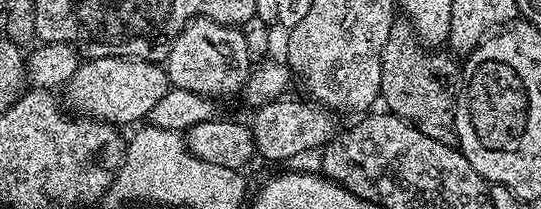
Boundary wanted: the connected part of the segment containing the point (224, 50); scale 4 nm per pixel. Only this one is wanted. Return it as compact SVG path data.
M196 17L183 27L177 39L170 44L164 68L173 88L219 99L230 97L233 93L241 94L245 90L246 80L252 72L252 58L241 28L216 23L207 17Z

